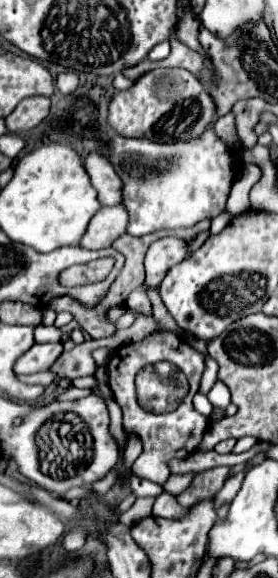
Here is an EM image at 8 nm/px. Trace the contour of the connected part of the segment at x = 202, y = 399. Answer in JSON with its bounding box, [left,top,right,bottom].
[193,393,213,417]

